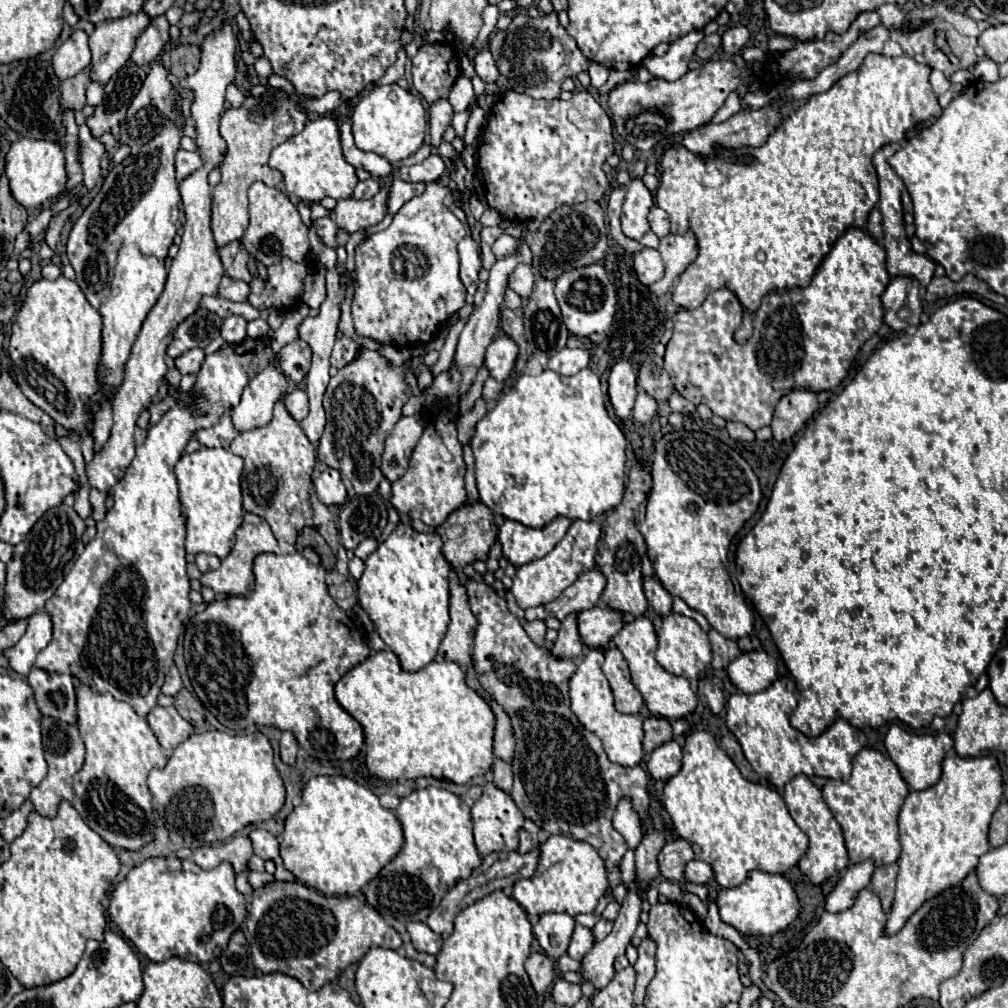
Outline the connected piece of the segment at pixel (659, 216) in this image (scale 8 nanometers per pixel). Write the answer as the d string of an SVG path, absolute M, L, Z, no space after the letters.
M654 206L654 208L650 210L648 222L650 222L650 230L652 230L658 238L662 238L662 236L666 236L666 234L670 232L668 214L666 214L662 208L658 208L658 206Z

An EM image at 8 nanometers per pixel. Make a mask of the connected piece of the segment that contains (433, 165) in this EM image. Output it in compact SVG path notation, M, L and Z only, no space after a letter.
M432 152L432 154L430 154L424 162L420 162L420 164L414 164L414 166L410 166L410 168L402 166L402 168L398 170L398 176L400 176L402 180L406 180L406 182L424 182L424 184L430 184L430 182L434 182L436 178L440 178L444 172L446 172L446 168L444 168L442 158L440 158L436 152Z

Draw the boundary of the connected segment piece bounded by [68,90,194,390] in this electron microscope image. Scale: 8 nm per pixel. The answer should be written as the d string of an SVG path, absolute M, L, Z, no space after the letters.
M182 90L182 114L178 114L178 120L168 120L162 132L136 156L128 156L108 172L100 192L86 206L68 236L68 260L76 270L76 284L104 318L98 378L100 384L108 384L112 390L122 382L122 368L130 356L142 320L164 290L164 260L176 232L184 224L182 200L174 176L174 156L180 150L182 124L190 118L190 100L194 100L194 96Z

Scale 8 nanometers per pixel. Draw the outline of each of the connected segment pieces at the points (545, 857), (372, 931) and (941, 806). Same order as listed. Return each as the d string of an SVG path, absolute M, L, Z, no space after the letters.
M550 836L540 848L540 862L532 878L518 880L514 884L514 900L528 914L546 914L546 912L566 912L570 916L594 912L598 898L608 890L608 876L604 860L588 844L574 840L570 836Z
M270 882L254 890L252 908L246 920L250 936L250 956L258 970L264 974L286 974L296 980L310 992L320 990L324 984L336 980L350 964L360 962L360 958L372 948L402 948L398 932L384 922L384 918L362 898L358 896L324 896L318 890L304 886L302 882Z
M948 754L942 764L942 778L938 784L916 792L912 790L906 796L906 802L900 810L900 870L896 880L896 898L892 910L888 914L886 934L896 934L906 920L930 898L940 894L946 888L960 884L970 870L976 868L982 854L990 850L988 846L988 824L992 814L996 812L1000 800L1004 796L1002 788L1002 770L996 756L978 756L978 758L962 758L958 754Z

